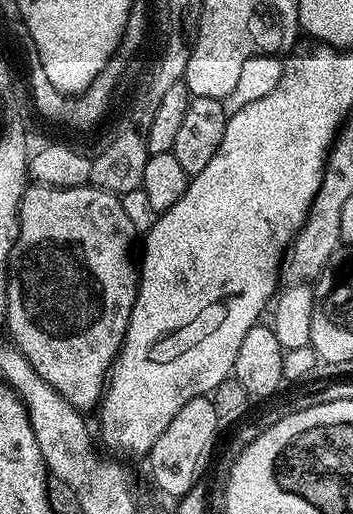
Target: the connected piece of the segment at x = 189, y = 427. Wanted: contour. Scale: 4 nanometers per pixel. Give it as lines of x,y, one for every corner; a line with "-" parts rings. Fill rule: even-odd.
206,396
192,398
192,402
188,402
184,410
180,410
180,414
176,414
176,418
168,422
168,430
164,430
160,438
156,438
148,453
150,476
164,495
181,498
188,494
188,490
199,487
201,480
198,479
201,478
202,471
205,470
206,463
214,452
218,431
220,425
216,418
216,406
213,399

